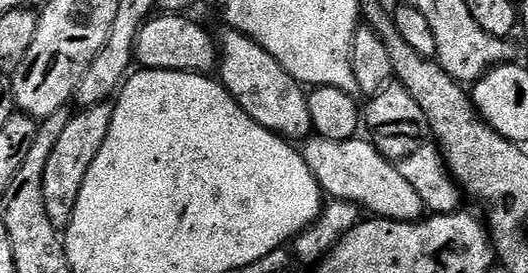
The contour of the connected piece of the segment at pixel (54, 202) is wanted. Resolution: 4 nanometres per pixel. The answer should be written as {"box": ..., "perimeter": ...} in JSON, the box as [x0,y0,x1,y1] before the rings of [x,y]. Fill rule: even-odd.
{"box":[45,102,115,232],"perimeter":[[[102,102],[72,113],[69,124],[65,124],[65,129],[49,156],[49,164],[45,164],[45,212],[49,212],[53,228],[61,232],[66,231],[73,220],[77,196],[81,196],[81,184],[85,184],[85,176],[89,176],[93,160],[97,160],[97,152],[101,152],[105,136],[109,136],[109,124],[113,124],[114,111],[115,107],[111,102]]]}

